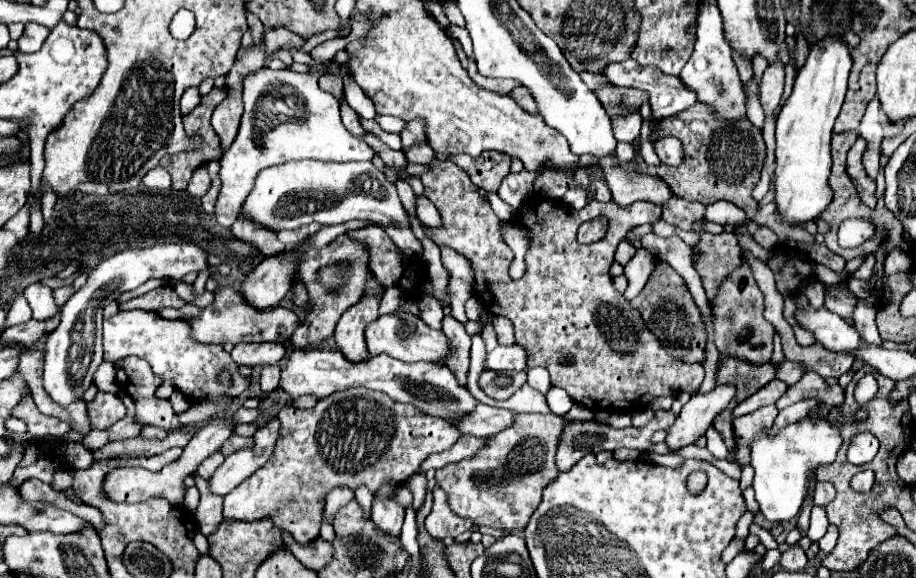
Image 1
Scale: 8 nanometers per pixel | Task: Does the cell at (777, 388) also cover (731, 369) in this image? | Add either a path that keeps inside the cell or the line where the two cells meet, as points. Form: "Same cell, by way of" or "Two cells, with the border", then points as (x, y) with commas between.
Two cells, with the border (735, 404), (741, 404), (746, 398), (753, 396), (775, 379)

